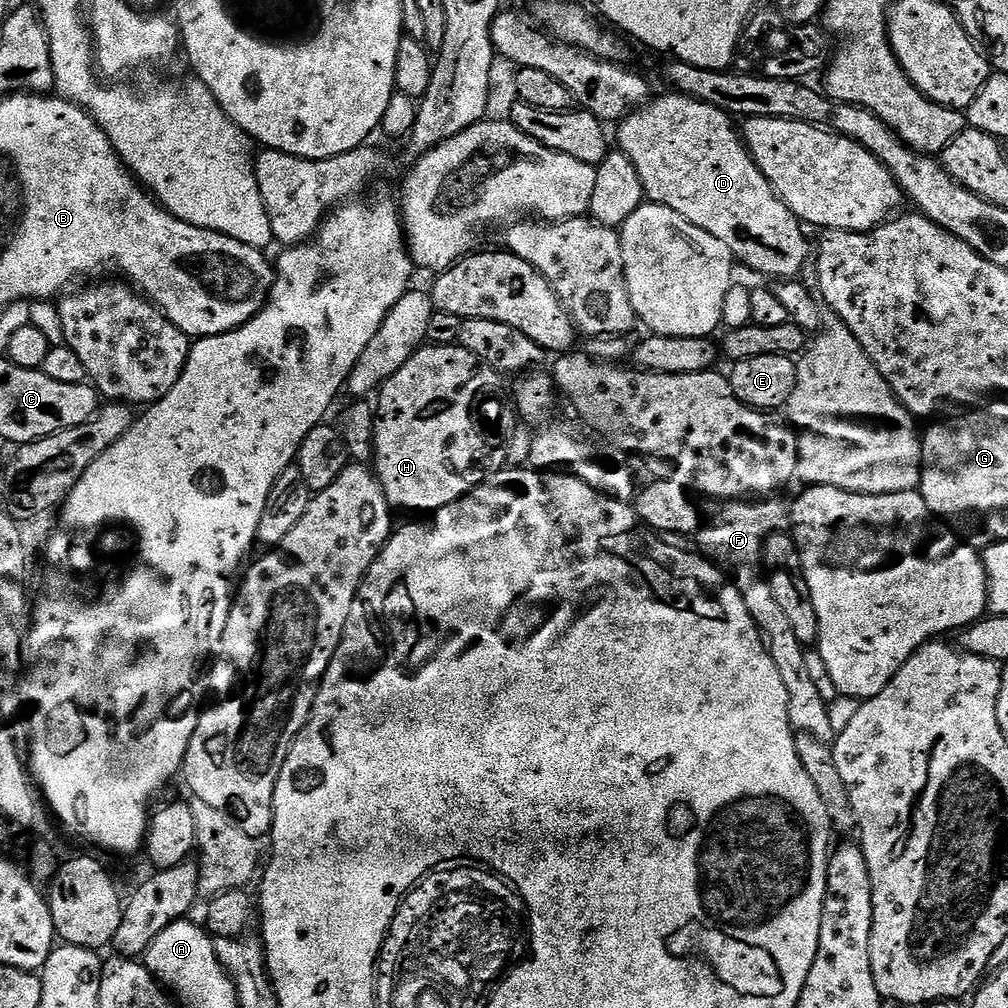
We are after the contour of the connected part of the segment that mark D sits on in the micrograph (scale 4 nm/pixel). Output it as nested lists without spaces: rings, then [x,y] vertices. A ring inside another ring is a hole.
[[[671,94],[649,99],[639,108],[619,121],[619,151],[629,156],[638,170],[638,178],[644,187],[644,195],[651,203],[661,204],[674,214],[682,214],[686,222],[694,222],[706,234],[714,234],[752,272],[760,276],[772,276],[773,281],[799,277],[804,263],[810,260],[810,244],[804,237],[805,225],[782,202],[782,198],[770,186],[768,179],[758,170],[748,145],[734,125],[733,117],[701,100],[689,96]]]

